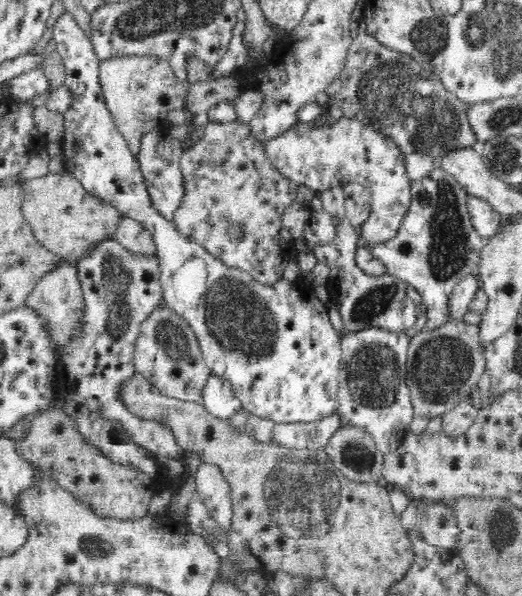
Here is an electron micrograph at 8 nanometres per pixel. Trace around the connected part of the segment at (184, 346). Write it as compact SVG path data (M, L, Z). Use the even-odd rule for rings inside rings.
M164 303L159 307L141 325L139 337L134 345L134 369L136 373L151 380L163 395L190 403L201 403L203 387L212 375L211 368L205 367L206 363L179 363L179 353L189 353L191 357L202 355L200 344L192 327L183 318L165 307Z

